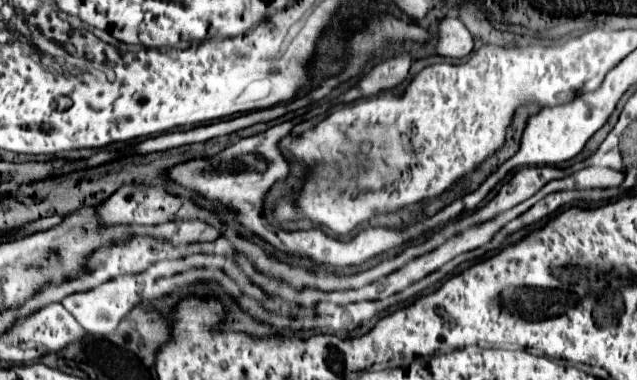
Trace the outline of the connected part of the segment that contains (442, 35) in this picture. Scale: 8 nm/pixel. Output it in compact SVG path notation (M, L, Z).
M443 19L437 29L435 51L443 57L461 59L473 51L473 39L459 19Z

